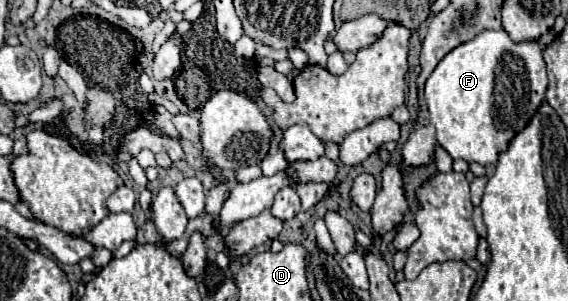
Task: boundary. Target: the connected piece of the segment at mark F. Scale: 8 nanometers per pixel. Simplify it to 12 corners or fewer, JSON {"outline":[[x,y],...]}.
{"outline":[[483,30],[425,82],[437,142],[495,166],[547,92],[537,42]]}

